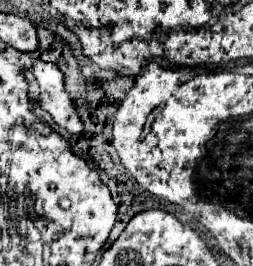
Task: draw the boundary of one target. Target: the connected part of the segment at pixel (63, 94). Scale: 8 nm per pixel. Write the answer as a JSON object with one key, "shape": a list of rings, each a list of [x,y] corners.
{"shape":[[[36,60],[34,62],[34,76],[40,86],[42,108],[52,116],[52,120],[60,128],[68,130],[70,134],[80,136],[84,132],[84,124],[74,108],[72,98],[68,96],[68,92],[64,88],[64,74],[60,72],[60,68],[54,62]]]}

